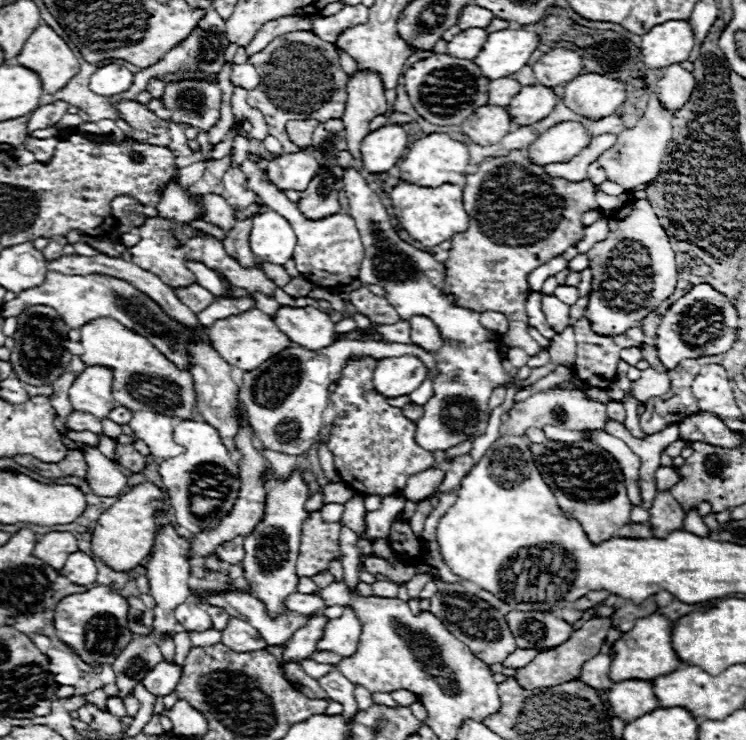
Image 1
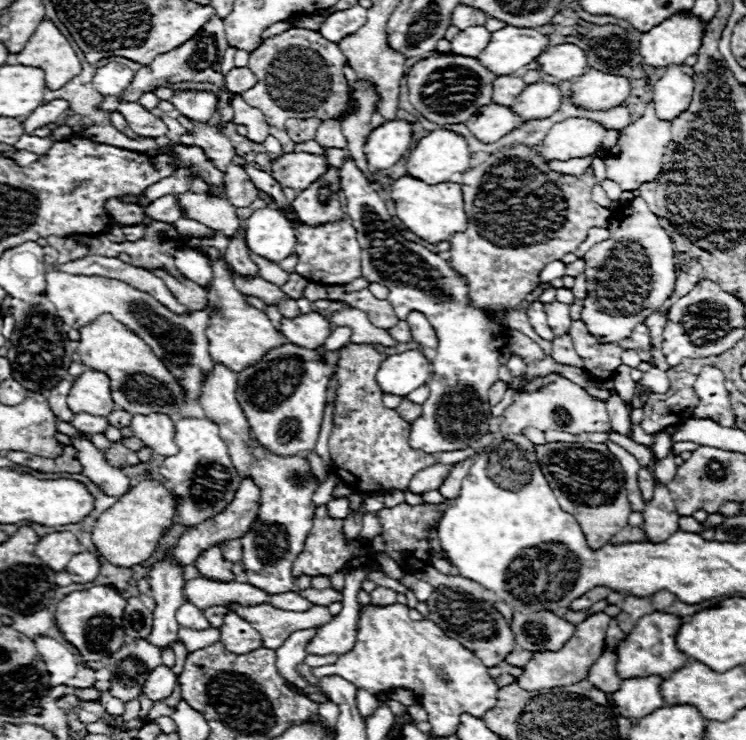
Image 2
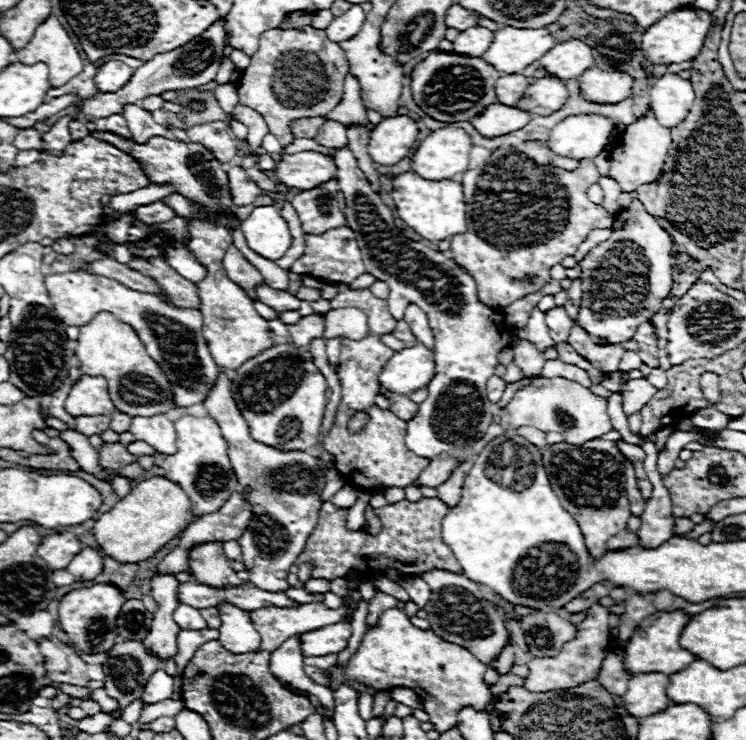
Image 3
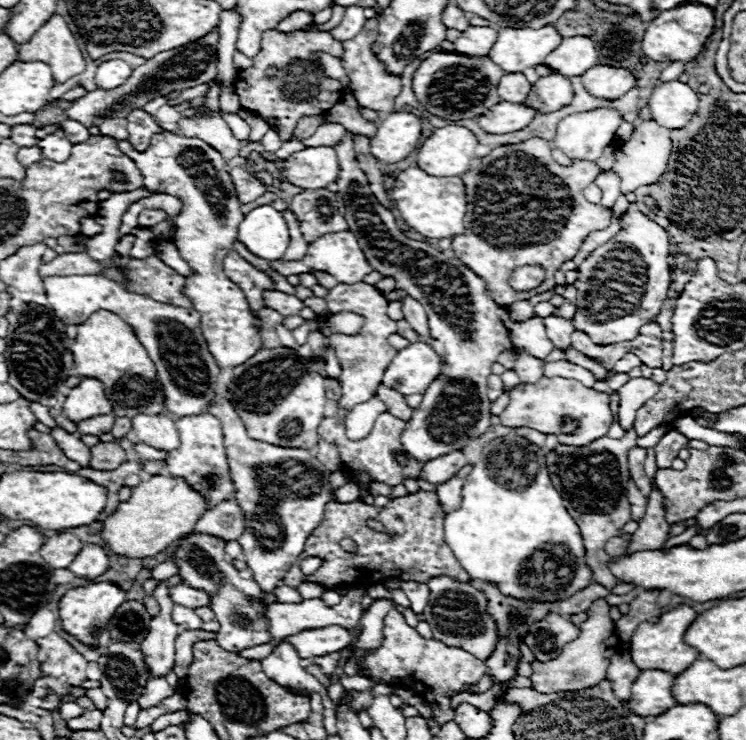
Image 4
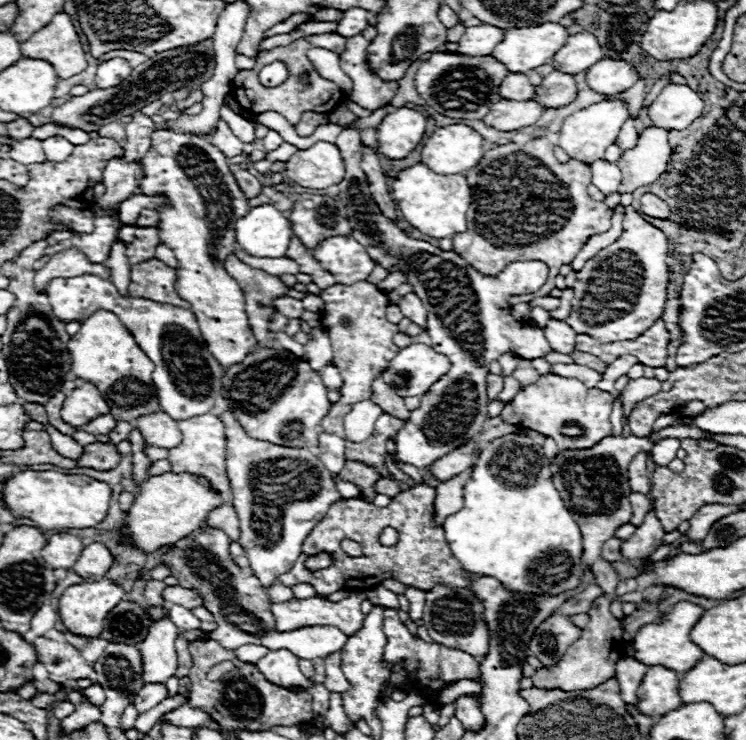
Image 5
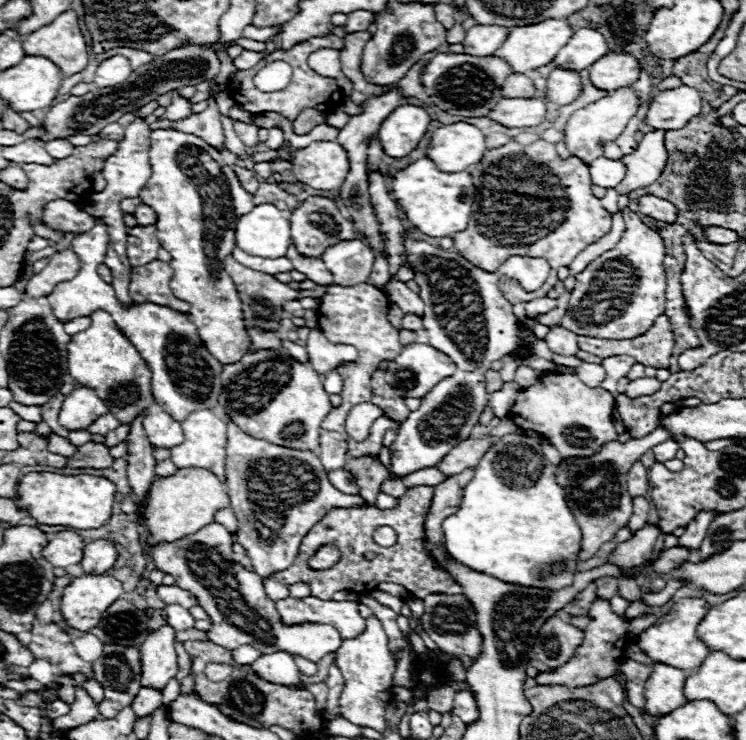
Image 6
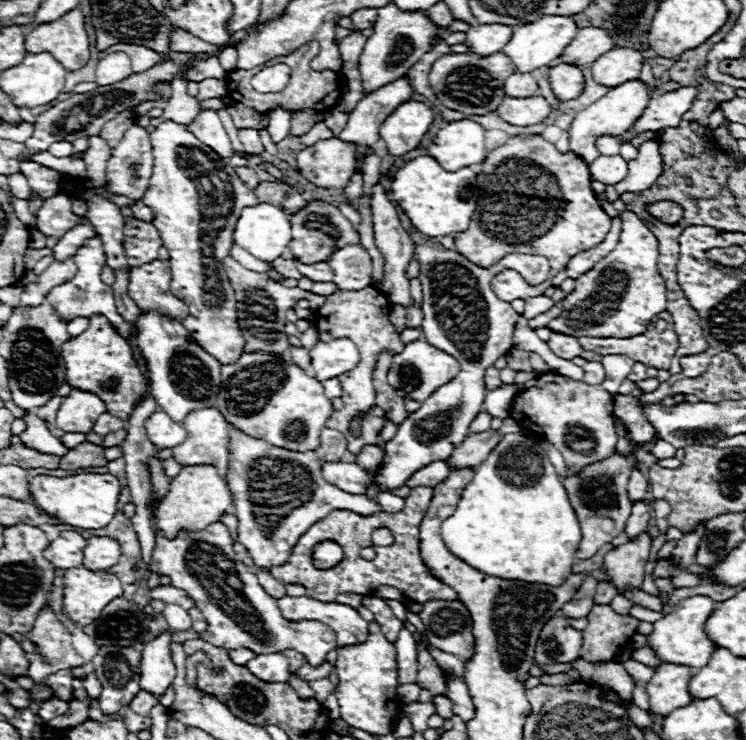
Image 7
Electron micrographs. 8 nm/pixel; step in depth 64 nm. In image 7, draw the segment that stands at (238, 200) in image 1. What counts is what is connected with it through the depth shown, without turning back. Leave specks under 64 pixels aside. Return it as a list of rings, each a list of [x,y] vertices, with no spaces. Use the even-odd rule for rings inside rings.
[[[236,166],[234,170],[236,170],[238,178],[240,178],[242,182],[246,182],[250,188],[256,188],[256,186],[260,184],[258,174],[256,174],[256,170],[254,170],[254,168],[250,168],[250,166]]]

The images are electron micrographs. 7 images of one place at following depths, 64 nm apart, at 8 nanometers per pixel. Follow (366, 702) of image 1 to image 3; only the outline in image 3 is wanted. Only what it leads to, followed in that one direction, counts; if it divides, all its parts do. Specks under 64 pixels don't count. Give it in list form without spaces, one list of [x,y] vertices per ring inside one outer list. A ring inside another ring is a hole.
[[[362,692],[358,696],[358,708],[360,708],[360,716],[364,718],[364,722],[368,722],[372,718],[372,696]]]

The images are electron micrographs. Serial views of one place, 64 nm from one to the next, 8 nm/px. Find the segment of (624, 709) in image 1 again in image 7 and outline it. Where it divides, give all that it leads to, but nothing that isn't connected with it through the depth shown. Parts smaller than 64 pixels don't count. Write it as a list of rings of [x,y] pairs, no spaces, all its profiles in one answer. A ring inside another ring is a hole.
[[[664,664],[656,668],[652,680],[648,682],[648,696],[650,696],[650,712],[652,714],[670,714],[672,710],[690,704],[694,698],[688,692],[690,678],[694,670],[688,666],[678,664]]]

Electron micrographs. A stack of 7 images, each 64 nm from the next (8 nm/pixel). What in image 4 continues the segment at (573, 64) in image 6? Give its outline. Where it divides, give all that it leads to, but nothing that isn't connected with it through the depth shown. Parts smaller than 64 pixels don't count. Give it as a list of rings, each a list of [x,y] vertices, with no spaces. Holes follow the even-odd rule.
[[[572,36],[564,38],[544,64],[562,76],[580,76],[598,64],[598,52],[588,36]]]

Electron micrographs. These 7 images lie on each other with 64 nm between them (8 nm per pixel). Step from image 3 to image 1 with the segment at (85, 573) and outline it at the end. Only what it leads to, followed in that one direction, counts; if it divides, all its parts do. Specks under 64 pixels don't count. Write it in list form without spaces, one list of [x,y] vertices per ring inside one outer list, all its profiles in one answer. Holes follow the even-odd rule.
[[[76,552],[76,554],[72,554],[72,558],[68,558],[68,562],[60,570],[60,574],[66,576],[74,584],[88,586],[88,584],[94,584],[98,568],[96,568],[96,562],[92,556],[84,554],[84,552]]]

